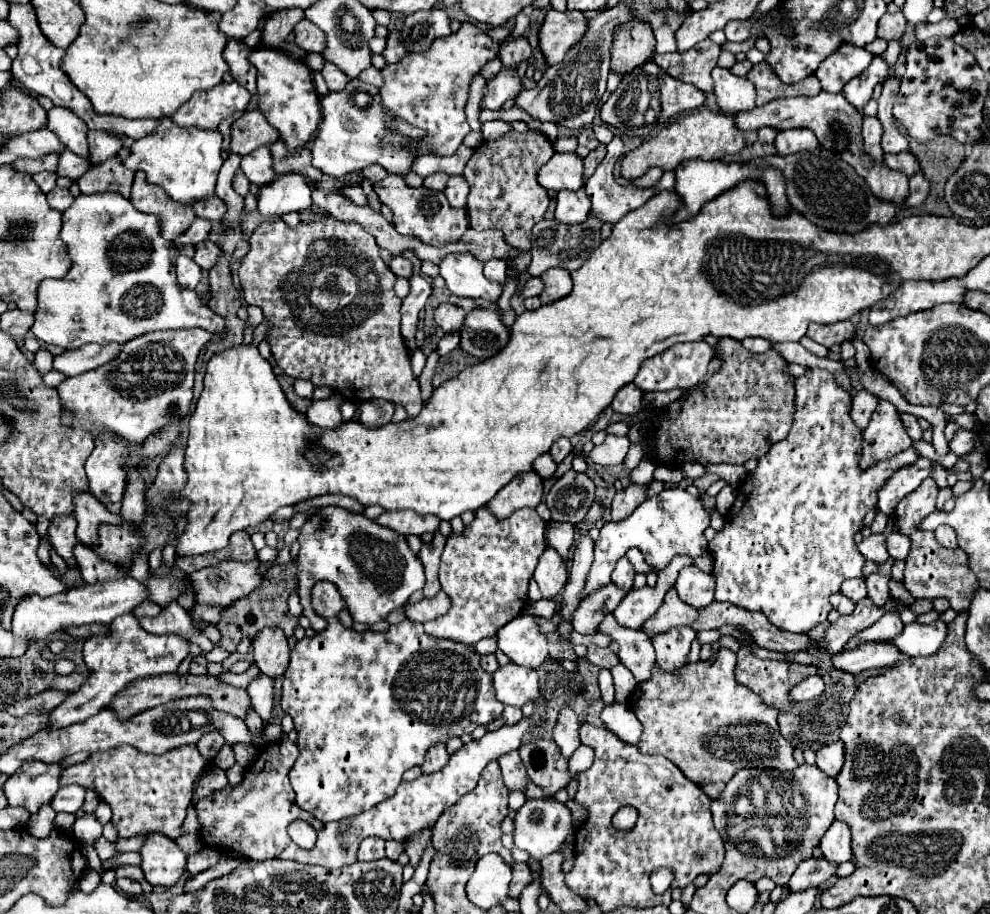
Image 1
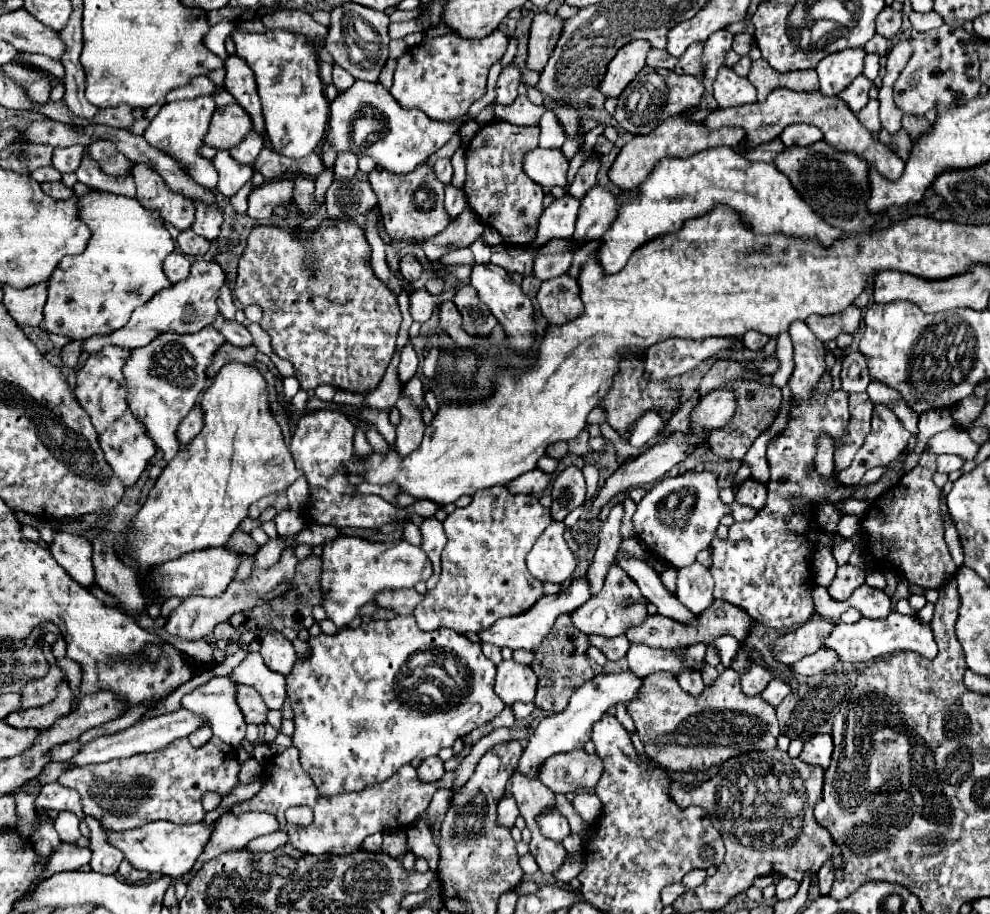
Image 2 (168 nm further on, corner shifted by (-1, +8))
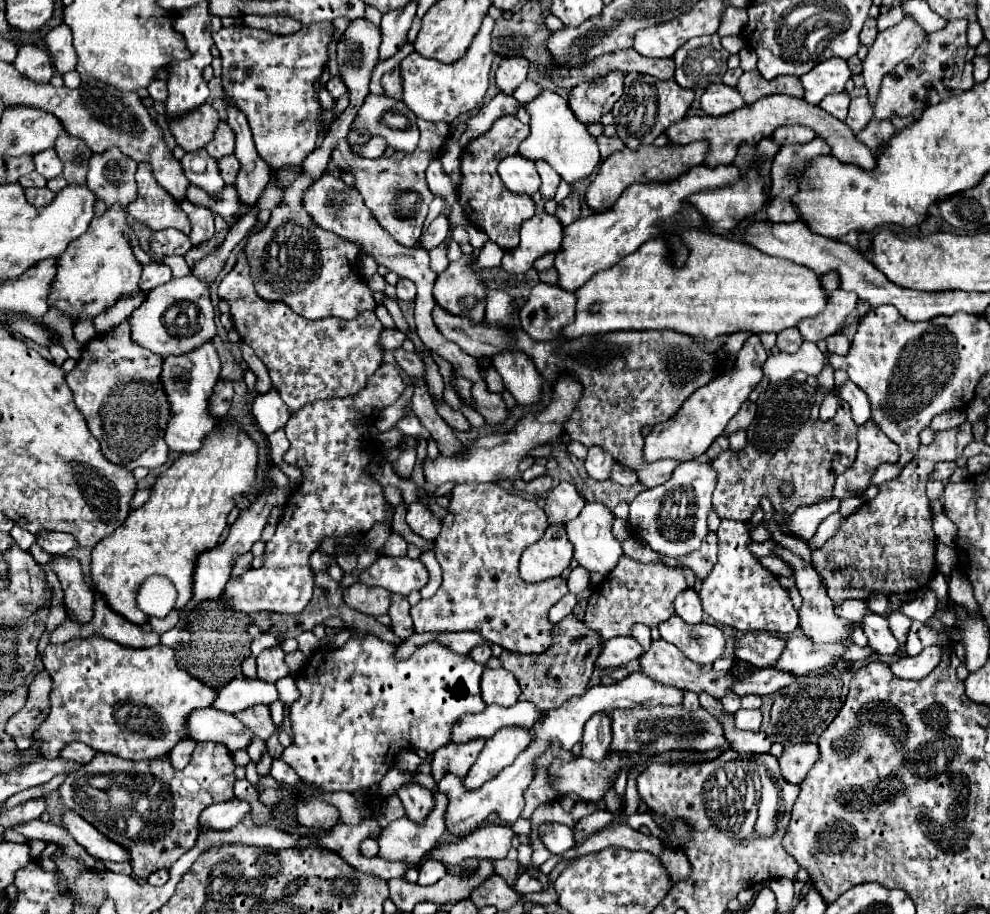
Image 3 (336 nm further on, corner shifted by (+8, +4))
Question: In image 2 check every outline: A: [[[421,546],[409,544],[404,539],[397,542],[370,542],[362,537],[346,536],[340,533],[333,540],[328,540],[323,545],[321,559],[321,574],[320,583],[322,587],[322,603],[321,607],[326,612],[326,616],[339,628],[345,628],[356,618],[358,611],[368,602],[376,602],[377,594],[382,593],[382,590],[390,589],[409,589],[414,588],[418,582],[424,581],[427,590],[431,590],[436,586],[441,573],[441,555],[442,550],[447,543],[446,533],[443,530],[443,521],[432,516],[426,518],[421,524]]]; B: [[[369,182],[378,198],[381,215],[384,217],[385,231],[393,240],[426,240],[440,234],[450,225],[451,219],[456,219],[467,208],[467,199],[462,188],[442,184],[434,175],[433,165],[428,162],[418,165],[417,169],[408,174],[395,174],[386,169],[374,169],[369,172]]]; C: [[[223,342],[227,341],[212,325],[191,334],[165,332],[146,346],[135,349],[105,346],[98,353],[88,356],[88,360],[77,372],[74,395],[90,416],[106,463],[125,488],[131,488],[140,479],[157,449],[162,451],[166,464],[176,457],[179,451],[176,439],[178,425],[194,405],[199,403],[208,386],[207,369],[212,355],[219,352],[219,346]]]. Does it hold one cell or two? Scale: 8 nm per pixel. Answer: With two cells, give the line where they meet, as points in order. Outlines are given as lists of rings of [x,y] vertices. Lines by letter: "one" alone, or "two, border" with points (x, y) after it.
A: two, border (421, 546), (432, 567), (431, 574), (425, 580), (425, 583)
B: two, border (445, 185), (443, 207), (451, 218)
C: two, border (131, 349), (121, 368), (126, 403), (128, 409), (157, 448)

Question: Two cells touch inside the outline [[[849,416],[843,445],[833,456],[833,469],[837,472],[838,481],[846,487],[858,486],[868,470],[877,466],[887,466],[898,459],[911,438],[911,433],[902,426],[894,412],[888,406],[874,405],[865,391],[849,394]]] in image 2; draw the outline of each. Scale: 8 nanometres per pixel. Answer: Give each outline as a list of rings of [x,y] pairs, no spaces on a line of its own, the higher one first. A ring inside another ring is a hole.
[[[867,392],[849,394],[850,421],[847,434],[843,438],[843,445],[833,456],[835,472],[848,468],[853,462],[855,454],[870,433],[873,409],[874,403],[870,401]]]
[[[874,405],[870,433],[864,439],[864,443],[858,449],[850,466],[837,472],[838,481],[842,482],[842,485],[846,485],[846,487],[858,486],[868,470],[877,466],[887,466],[893,460],[898,459],[908,446],[910,436],[911,433],[902,426],[902,423],[899,422],[888,406]]]

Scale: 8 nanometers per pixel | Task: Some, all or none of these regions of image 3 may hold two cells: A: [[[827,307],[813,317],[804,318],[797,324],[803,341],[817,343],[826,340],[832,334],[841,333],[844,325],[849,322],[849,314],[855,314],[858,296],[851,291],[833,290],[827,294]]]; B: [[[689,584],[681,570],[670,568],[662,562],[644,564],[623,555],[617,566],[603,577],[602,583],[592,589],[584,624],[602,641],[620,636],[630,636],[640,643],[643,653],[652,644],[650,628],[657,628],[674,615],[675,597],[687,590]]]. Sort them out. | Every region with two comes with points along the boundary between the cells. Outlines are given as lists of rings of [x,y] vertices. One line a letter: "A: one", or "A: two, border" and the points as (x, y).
A: one
B: two, border (649, 629), (644, 624), (637, 622), (631, 628), (632, 636)

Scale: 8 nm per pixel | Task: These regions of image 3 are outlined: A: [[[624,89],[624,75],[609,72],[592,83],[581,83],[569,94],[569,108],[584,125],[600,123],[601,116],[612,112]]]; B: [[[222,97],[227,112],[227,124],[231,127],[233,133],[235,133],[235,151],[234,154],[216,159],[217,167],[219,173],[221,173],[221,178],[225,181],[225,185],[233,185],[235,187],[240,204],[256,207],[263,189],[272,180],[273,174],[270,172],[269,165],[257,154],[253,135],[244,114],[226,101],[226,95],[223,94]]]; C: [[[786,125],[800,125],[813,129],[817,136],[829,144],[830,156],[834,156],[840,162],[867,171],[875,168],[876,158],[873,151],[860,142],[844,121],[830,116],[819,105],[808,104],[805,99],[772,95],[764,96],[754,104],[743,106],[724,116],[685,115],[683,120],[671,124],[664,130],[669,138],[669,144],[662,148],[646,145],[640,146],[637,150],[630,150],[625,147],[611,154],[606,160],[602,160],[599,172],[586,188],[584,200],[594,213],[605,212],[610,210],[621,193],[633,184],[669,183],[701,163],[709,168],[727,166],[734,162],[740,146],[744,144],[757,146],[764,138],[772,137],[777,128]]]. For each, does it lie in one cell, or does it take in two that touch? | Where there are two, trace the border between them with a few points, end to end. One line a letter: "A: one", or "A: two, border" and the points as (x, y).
A: one
B: two, border (234, 154), (239, 163), (239, 168), (233, 184)
C: two, border (669, 144), (681, 145), (695, 140), (702, 140), (707, 145), (702, 163)

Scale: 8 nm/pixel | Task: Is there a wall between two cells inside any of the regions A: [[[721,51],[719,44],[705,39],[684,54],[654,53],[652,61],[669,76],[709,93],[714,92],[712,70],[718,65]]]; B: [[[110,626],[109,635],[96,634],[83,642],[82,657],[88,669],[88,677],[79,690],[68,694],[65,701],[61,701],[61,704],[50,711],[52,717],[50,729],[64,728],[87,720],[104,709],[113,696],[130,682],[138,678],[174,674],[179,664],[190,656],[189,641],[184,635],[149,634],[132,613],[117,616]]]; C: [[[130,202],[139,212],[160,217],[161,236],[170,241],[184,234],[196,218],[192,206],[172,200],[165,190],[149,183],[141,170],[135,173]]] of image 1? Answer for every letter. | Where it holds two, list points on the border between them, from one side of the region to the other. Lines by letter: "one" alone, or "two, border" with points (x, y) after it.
A: one
B: one
C: one

